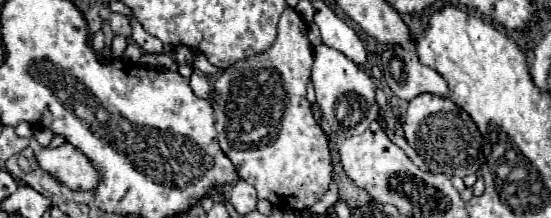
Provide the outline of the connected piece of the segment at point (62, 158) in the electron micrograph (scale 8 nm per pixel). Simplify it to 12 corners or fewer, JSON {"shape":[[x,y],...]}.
{"shape":[[68,142],[36,158],[70,190],[94,190],[94,164]]}

